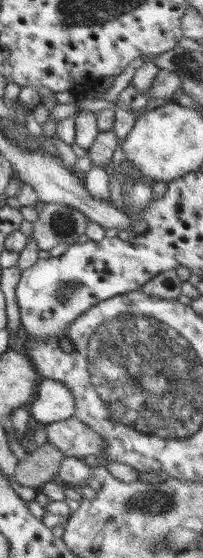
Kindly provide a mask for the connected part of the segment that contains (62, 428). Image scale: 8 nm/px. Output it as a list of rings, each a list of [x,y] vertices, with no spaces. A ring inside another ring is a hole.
[[[73,417],[61,421],[45,423],[47,443],[63,451],[65,456],[83,459],[85,456],[103,456],[103,439],[79,419]]]

